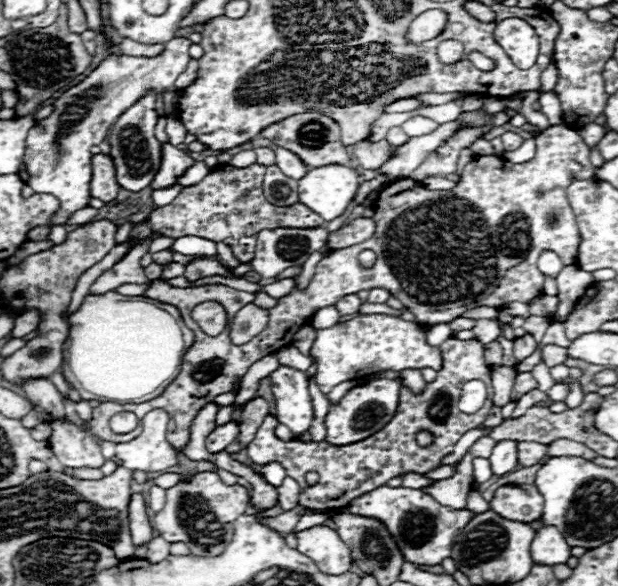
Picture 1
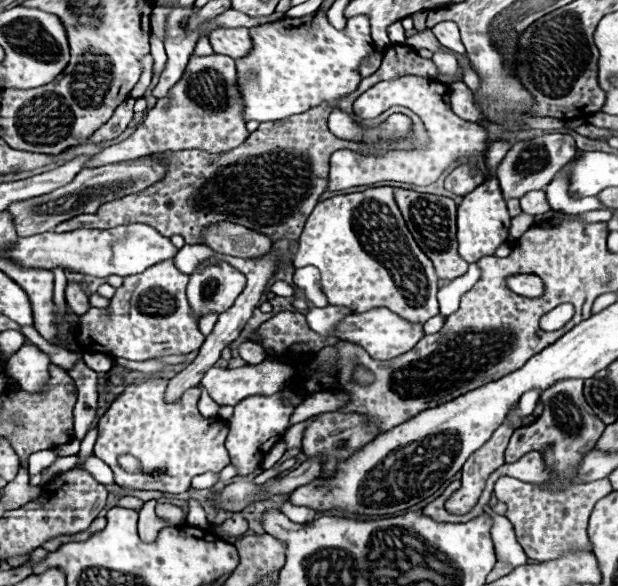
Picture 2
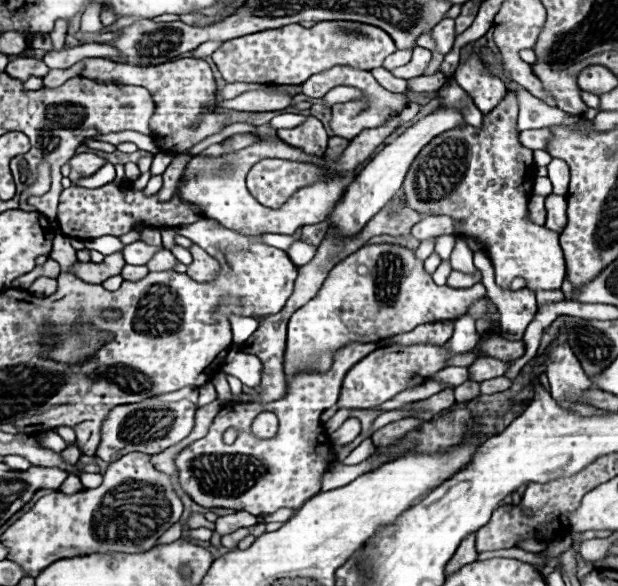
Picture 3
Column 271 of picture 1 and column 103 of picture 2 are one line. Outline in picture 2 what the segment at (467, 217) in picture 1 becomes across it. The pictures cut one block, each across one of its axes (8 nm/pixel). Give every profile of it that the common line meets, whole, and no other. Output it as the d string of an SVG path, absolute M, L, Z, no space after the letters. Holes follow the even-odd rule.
M164 260L160 264L150 266L142 274L136 276L126 276L124 284L116 290L114 298L110 300L110 310L112 314L106 314L108 308L90 308L84 316L78 318L78 328L76 328L76 342L84 352L100 352L116 358L126 358L126 360L150 360L150 358L160 358L160 356L172 356L172 354L190 354L200 348L204 342L204 336L198 330L196 318L190 314L190 306L186 300L186 284L188 276L176 270L172 260Z

